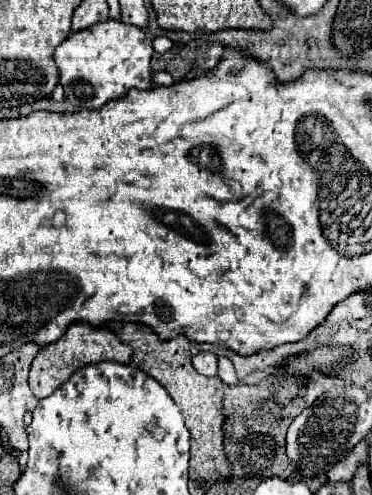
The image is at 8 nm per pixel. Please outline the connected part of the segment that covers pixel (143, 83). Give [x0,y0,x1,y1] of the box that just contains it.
[55,19,151,109]

